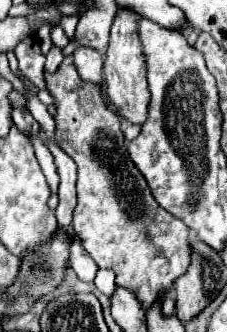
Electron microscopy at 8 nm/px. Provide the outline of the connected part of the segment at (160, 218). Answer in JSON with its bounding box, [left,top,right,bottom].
[44,57,190,309]

